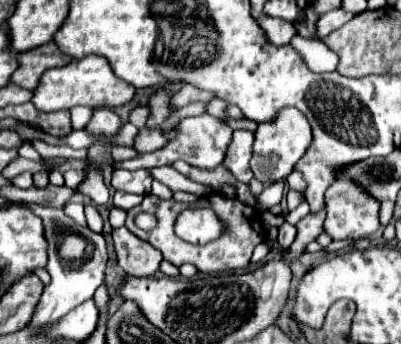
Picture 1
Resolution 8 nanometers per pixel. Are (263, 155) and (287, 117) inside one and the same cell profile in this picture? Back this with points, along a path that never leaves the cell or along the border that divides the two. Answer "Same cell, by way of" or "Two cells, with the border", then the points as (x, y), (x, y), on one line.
Same cell, by way of (273, 143)

